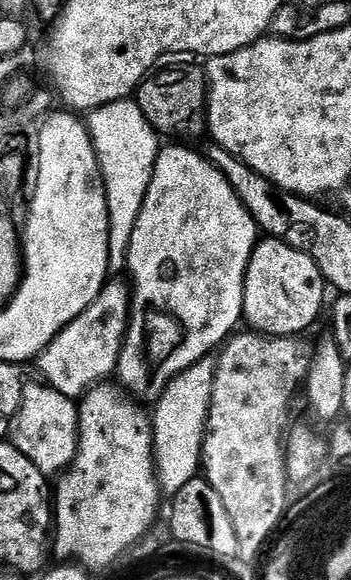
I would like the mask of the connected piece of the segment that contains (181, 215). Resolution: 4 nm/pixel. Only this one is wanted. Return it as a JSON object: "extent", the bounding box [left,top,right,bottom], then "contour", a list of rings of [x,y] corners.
{"extent":[117,146,259,402],"contour":[[[185,146],[162,147],[154,166],[153,178],[146,192],[145,202],[142,203],[141,214],[134,223],[133,235],[127,251],[128,271],[133,272],[131,319],[128,321],[127,334],[123,342],[122,354],[119,356],[117,376],[120,383],[138,399],[150,402],[156,401],[162,395],[170,381],[180,373],[193,367],[200,359],[210,355],[215,346],[220,347],[242,321],[244,308],[244,290],[247,280],[248,264],[259,241],[259,227],[251,212],[241,202],[239,195],[233,190],[228,178],[210,159]]]}

